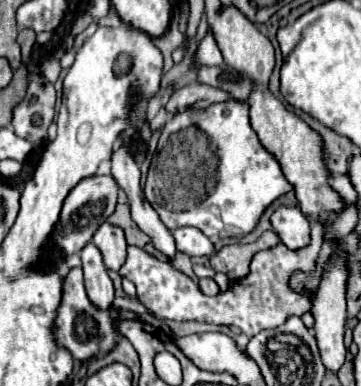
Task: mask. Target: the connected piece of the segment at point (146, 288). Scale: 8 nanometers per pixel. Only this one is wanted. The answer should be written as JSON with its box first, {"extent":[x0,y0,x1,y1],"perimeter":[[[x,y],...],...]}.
{"extent":[118,223,324,337],"perimeter":[[[320,223],[314,225],[316,229],[312,229],[310,243],[306,247],[292,251],[284,247],[284,243],[278,243],[266,251],[258,251],[250,263],[250,273],[244,279],[230,281],[228,291],[218,293],[216,297],[206,297],[188,275],[174,269],[170,263],[158,261],[154,255],[148,255],[140,247],[128,247],[126,263],[118,273],[136,285],[140,303],[158,319],[228,325],[238,327],[248,337],[254,337],[264,329],[280,327],[292,315],[302,317],[310,311],[308,293],[292,291],[292,287],[288,287],[288,279],[296,271],[312,271],[312,267],[316,267],[316,255],[320,253],[324,241],[324,227]]]}

